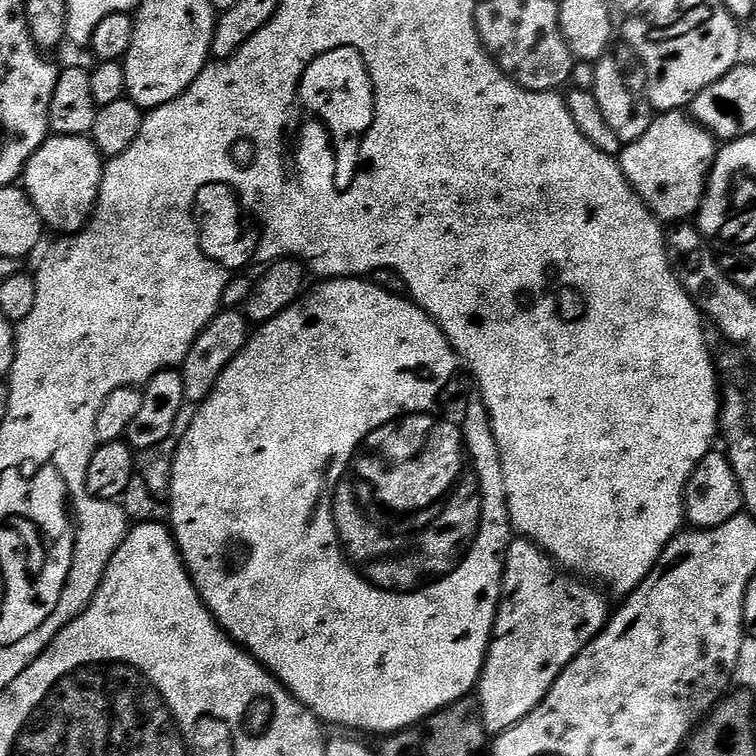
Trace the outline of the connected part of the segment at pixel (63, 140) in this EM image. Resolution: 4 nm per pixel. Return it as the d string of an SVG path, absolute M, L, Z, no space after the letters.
M49 135L44 145L39 148L28 160L22 177L22 187L34 202L38 214L43 218L45 225L52 228L56 234L75 234L83 232L92 213L96 211L96 201L100 198L100 183L104 177L105 161L100 151L88 136L58 136Z

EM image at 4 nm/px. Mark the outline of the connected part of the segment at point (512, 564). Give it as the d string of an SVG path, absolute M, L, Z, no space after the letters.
M516 538L509 543L508 550L504 553L504 581L500 587L500 608L496 611L496 624L492 627L493 637L488 644L488 653L486 654L484 665L480 671L480 681L477 682L474 689L474 696L478 701L480 720L484 723L485 732L489 734L499 734L510 730L515 724L522 722L522 718L526 718L526 714L530 714L540 705L542 698L550 690L550 686L553 682L562 674L564 667L574 659L574 657L603 630L605 624L608 623L610 619L610 607L608 608L608 600L603 594L605 595L599 587L593 586L591 583L585 582L583 579L563 571L560 565L557 564L548 553L539 548L534 541Z

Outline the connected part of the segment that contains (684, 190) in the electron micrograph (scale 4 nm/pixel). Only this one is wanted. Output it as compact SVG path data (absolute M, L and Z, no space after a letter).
M677 110L659 113L642 138L623 145L618 159L632 191L640 195L657 220L675 226L691 221L699 213L717 151L716 137L693 120L687 111Z

